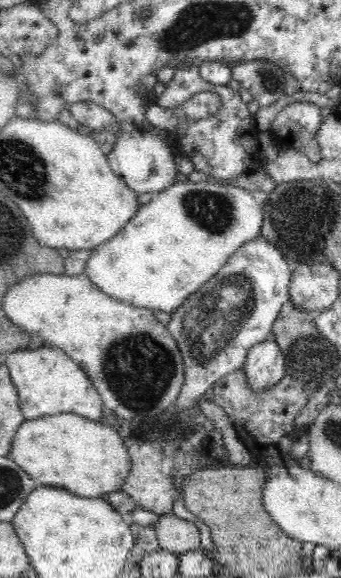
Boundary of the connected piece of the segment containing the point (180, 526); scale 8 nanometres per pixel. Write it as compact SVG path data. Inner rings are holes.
M161 515L155 524L156 539L161 549L182 554L200 549L200 532L191 521L174 515Z

